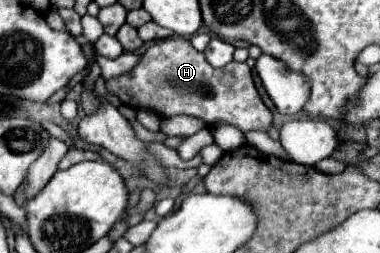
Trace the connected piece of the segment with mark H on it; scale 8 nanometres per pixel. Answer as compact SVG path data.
M167 38L149 46L141 62L127 74L105 82L107 90L115 94L123 104L145 106L163 118L189 114L197 116L213 126L217 122L229 122L241 132L269 130L273 114L263 104L253 84L251 70L245 62L229 62L223 68L213 68L205 60L203 52L195 50L187 38Z

